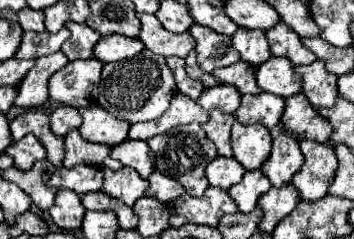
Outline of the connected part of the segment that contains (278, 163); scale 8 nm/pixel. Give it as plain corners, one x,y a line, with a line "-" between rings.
275,125
271,129
273,149
267,161
261,165
261,171
269,177
275,187
281,187
293,179
293,175
303,167
303,153
299,149
299,141

